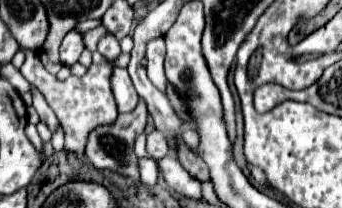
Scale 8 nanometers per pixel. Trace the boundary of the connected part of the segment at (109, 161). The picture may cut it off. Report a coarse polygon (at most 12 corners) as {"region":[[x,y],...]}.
{"region":[[139,98],[133,113],[97,127],[87,143],[95,169],[139,181],[135,139],[147,125]]}

